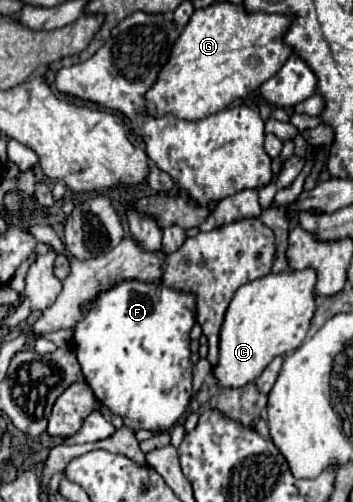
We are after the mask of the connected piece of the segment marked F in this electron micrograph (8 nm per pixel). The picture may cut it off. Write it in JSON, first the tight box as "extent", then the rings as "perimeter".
{"extent":[73,281,195,433],"perimeter":[[[123,281],[117,287],[101,293],[93,303],[93,309],[83,321],[75,325],[73,349],[83,369],[85,381],[93,389],[95,397],[119,415],[125,427],[137,431],[147,429],[153,433],[173,429],[187,413],[191,387],[191,353],[189,331],[195,325],[195,297],[191,293],[173,291],[161,283]]]}

